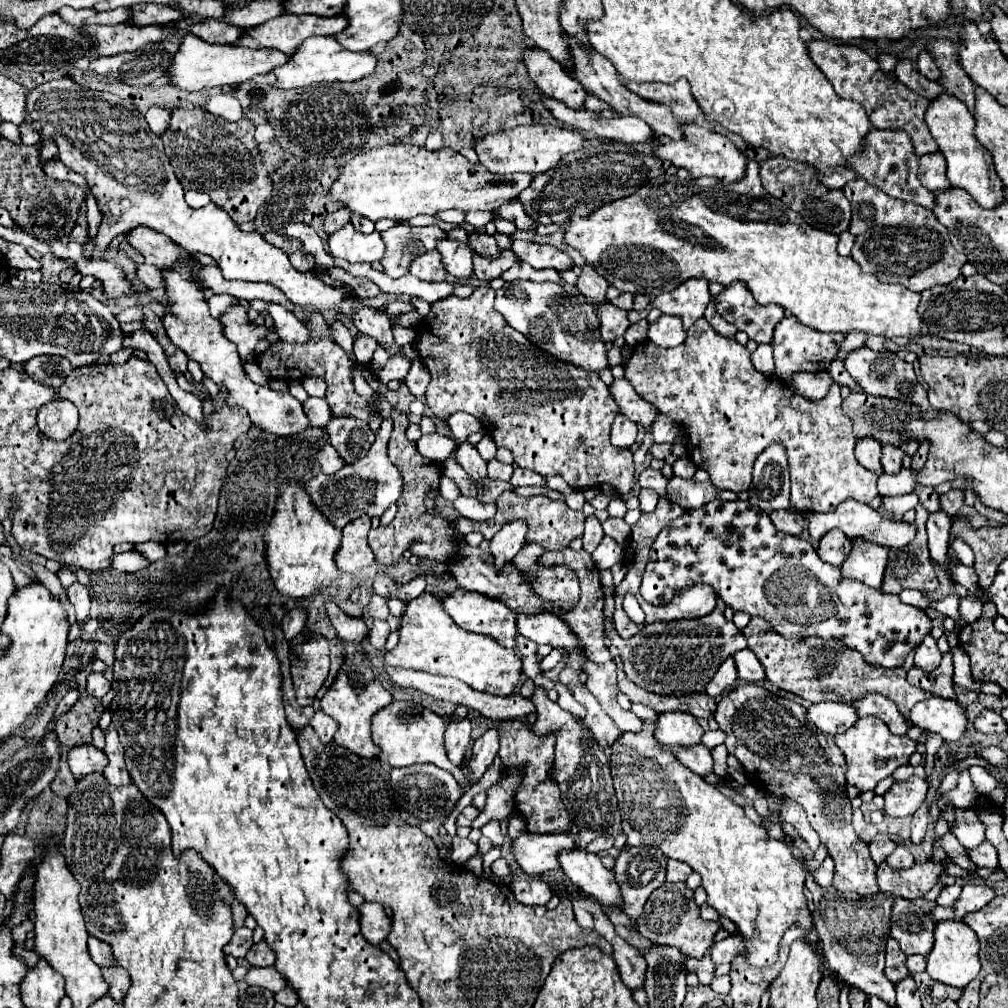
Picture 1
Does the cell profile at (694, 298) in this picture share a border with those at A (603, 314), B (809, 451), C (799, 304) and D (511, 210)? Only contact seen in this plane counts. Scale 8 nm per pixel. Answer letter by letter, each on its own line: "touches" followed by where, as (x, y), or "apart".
A: apart
B: touches (693, 323)
C: touches (681, 284)
D: apart

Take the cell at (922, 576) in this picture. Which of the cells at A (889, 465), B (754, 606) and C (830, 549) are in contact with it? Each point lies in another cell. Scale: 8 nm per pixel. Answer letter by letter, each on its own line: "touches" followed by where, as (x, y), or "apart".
A: apart
B: touches (888, 592)
C: apart

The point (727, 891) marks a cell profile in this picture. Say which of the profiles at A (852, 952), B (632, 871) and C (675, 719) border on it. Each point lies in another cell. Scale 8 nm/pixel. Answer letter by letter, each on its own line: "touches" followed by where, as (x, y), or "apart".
A: touches (813, 924)
B: touches (652, 847)
C: touches (654, 736)

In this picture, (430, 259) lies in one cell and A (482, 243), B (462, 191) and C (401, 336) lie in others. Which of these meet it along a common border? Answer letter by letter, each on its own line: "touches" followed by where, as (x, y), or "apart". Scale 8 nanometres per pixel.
A: apart
B: apart
C: apart

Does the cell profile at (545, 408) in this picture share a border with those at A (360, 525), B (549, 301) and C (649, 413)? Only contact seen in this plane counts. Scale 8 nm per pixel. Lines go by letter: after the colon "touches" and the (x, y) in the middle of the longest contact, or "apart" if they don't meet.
A: apart
B: touches (533, 343)
C: touches (613, 400)

